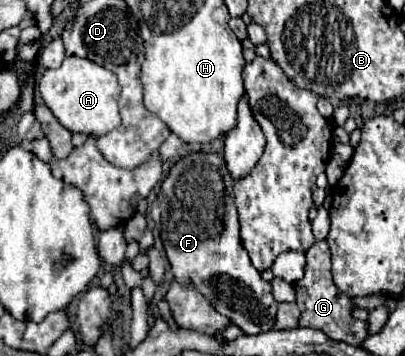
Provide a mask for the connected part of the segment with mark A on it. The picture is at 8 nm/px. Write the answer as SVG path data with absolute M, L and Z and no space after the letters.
M74 55L66 57L60 67L48 69L42 75L38 89L40 89L40 95L46 103L46 107L72 133L86 133L86 135L102 137L120 125L118 79L112 71L108 71L102 65L96 65L90 59L82 59L82 57L74 57Z

